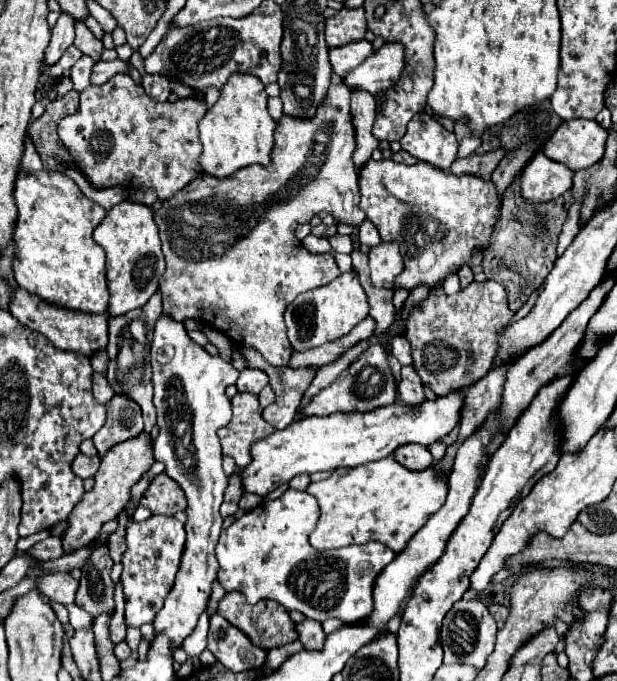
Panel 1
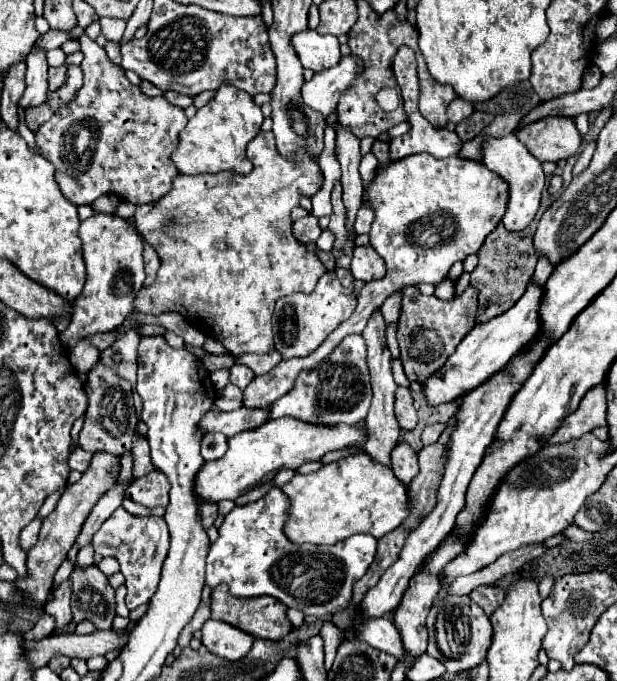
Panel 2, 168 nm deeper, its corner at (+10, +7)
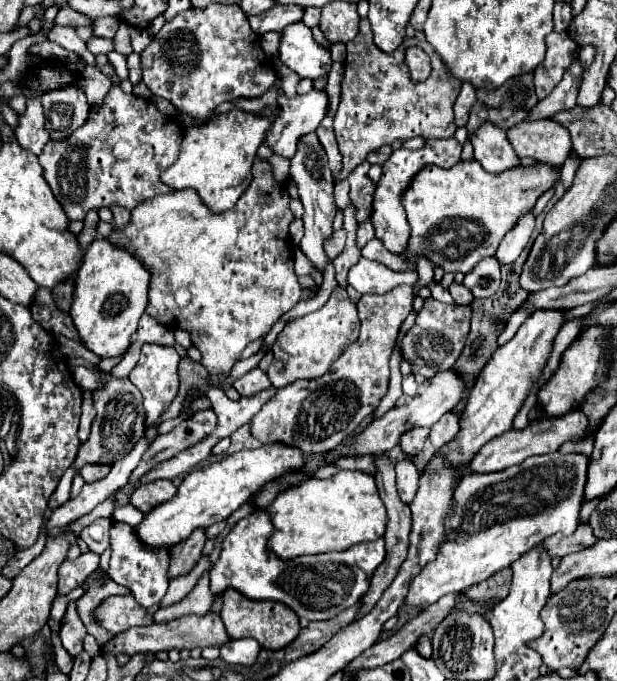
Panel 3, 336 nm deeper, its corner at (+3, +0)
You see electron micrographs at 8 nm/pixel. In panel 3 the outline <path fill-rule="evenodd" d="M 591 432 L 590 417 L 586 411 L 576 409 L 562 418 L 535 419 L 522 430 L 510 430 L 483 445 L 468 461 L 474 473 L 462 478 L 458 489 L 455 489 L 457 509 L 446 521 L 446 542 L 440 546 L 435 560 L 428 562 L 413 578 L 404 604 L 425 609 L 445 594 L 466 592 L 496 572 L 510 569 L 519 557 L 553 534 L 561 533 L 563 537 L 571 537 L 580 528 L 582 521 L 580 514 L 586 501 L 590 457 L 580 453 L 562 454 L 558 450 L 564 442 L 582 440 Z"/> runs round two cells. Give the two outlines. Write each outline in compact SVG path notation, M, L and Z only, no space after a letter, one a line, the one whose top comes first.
M576 409L574 412L562 416L562 418L545 419L545 417L541 417L530 421L530 424L522 430L510 430L506 434L492 438L468 462L474 473L488 474L499 472L510 466L521 464L530 456L557 452L564 442L582 440L590 435L591 432L590 417L586 415L586 411L581 409Z
M557 451L547 455L526 458L521 464L499 472L473 473L462 478L455 489L457 509L446 521L446 542L440 546L437 557L428 562L413 578L404 604L425 609L445 594L466 592L471 586L486 581L491 575L512 564L523 554L546 541L553 534L571 537L580 528L581 507L586 501L587 473L590 457L580 453L562 454Z

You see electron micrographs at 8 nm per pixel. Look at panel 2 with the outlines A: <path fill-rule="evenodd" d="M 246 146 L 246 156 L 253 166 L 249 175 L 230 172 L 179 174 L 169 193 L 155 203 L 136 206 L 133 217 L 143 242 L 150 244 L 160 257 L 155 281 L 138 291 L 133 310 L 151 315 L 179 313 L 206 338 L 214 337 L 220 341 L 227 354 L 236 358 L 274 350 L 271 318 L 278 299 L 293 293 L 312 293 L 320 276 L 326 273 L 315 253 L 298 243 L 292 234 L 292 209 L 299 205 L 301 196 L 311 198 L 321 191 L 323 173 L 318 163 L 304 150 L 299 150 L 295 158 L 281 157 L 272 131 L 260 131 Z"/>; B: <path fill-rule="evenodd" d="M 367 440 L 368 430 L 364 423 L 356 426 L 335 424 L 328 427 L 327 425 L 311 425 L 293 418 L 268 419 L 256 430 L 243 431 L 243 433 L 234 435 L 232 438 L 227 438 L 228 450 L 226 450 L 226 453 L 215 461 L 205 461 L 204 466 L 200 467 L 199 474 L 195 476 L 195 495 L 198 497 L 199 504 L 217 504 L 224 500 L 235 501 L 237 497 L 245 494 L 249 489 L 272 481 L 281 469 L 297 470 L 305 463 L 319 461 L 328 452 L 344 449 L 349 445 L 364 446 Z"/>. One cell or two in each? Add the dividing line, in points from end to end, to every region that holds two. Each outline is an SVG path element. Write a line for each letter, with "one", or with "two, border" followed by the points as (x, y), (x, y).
A: one
B: one

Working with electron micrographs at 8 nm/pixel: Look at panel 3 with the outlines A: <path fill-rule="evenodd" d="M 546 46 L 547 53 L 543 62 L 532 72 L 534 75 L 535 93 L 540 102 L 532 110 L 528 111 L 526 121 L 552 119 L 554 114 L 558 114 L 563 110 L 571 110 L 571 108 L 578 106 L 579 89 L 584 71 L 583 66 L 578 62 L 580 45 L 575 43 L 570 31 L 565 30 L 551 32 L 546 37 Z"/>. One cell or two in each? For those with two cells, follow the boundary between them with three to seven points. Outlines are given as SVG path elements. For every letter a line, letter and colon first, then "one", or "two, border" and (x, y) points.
A: two, border (577, 61), (565, 71), (561, 80), (553, 89), (539, 100)

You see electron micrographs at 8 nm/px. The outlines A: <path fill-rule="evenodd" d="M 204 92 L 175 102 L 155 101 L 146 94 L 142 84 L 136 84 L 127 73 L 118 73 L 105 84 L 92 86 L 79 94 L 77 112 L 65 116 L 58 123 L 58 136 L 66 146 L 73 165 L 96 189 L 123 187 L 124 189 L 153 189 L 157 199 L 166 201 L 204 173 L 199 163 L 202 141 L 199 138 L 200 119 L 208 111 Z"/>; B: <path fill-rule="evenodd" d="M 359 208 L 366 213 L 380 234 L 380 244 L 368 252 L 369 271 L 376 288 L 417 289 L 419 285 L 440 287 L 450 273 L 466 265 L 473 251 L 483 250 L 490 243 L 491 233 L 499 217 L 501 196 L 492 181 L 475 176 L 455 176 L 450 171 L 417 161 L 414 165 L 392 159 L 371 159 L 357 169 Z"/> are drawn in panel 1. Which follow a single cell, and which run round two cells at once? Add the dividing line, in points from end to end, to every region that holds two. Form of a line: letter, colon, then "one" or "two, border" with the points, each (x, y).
A: one
B: two, border (381, 241), (393, 240), (403, 259), (404, 266), (395, 280), (395, 288)

